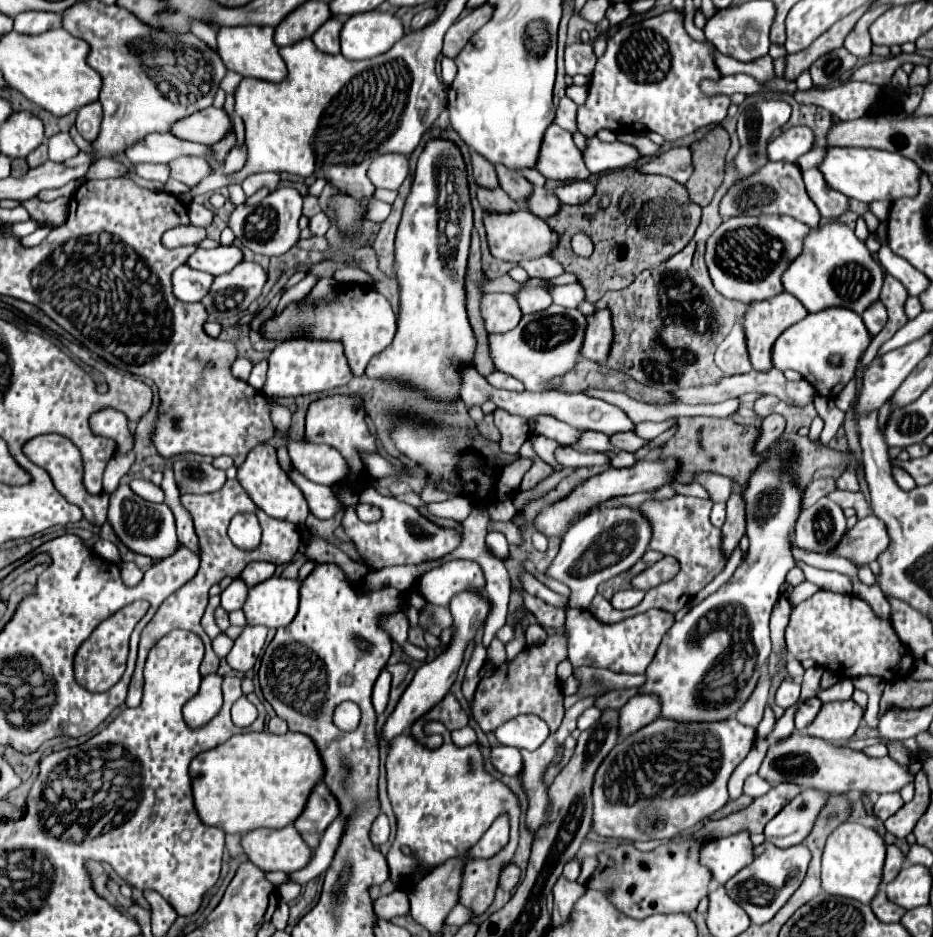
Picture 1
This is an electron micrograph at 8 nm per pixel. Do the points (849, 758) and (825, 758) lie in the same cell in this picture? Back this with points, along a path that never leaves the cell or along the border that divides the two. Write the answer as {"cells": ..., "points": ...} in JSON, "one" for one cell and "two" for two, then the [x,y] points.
{"cells":"one","points":[[837,758]]}

